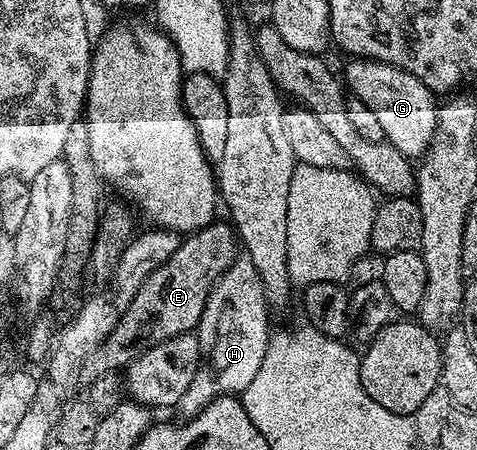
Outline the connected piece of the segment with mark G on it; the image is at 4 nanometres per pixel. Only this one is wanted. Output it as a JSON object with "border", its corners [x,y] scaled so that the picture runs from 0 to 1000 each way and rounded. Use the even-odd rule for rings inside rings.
{"border":[[[734,133],[721,182],[740,216],[780,240],[788,269],[805,282],[809,313],[822,318],[845,347],[876,356],[899,336],[893,333],[899,324],[904,331],[914,307],[910,280],[914,289],[922,271],[922,244],[916,233],[910,238],[912,211],[889,184],[872,178],[872,169],[803,138]]]}

